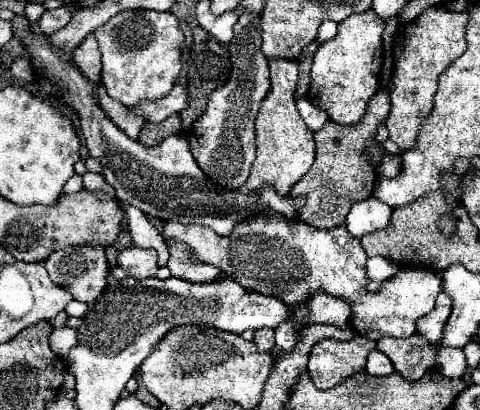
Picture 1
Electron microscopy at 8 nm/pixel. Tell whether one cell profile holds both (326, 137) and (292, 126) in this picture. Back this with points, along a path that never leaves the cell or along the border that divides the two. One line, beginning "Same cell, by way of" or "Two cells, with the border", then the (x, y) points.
Two cells, with the border (290, 194), (292, 187), (306, 175), (315, 161), (313, 132)

